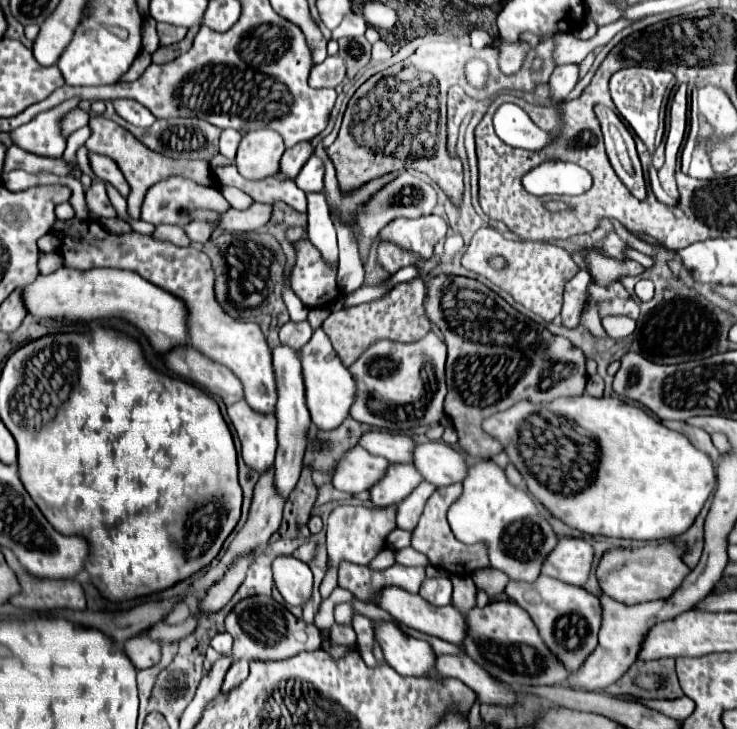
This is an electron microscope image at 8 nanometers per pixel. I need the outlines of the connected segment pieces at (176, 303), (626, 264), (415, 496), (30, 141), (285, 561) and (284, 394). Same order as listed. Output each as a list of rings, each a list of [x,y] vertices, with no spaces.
[[[61,267],[51,275],[37,277],[23,291],[23,301],[27,311],[41,319],[73,319],[91,321],[107,317],[123,317],[133,323],[141,333],[147,335],[149,343],[161,351],[169,353],[173,349],[189,345],[189,309],[183,299],[167,293],[161,287],[145,281],[133,271],[123,269],[89,269],[79,271],[71,267]]]
[[[595,249],[585,253],[585,261],[591,269],[591,277],[595,283],[607,285],[611,281],[617,281],[621,275],[637,275],[643,271],[643,267],[637,261],[615,261],[599,255]]]
[[[423,481],[405,501],[401,501],[401,505],[397,507],[397,519],[395,519],[397,527],[401,527],[405,531],[413,531],[413,527],[417,525],[417,519],[419,519],[419,515],[423,511],[425,501],[431,497],[431,493],[435,489],[437,489],[435,485]]]
[[[69,99],[55,109],[39,113],[33,121],[9,133],[13,145],[33,155],[61,157],[65,149],[65,137],[59,133],[59,119],[67,113],[67,109],[75,109],[77,105],[79,99]]]
[[[277,557],[273,577],[279,593],[289,605],[305,605],[313,593],[313,573],[307,563],[295,557]]]
[[[277,345],[273,349],[273,369],[275,369],[277,395],[279,395],[277,407],[275,407],[279,449],[277,449],[277,459],[273,465],[273,485],[275,485],[275,489],[279,489],[279,495],[287,501],[301,475],[303,455],[305,455],[305,447],[307,447],[307,431],[311,425],[309,409],[305,405],[305,385],[303,385],[303,369],[301,369],[301,361],[299,361],[299,349],[289,347],[289,345]]]

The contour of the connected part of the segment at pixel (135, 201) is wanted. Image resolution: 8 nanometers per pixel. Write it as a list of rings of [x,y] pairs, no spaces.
[[[92,116],[89,120],[89,127],[92,134],[85,142],[85,147],[93,153],[101,153],[101,155],[107,155],[111,157],[117,167],[121,169],[121,173],[125,175],[127,183],[129,183],[129,197],[127,197],[127,203],[129,203],[129,215],[133,219],[139,219],[139,209],[141,209],[141,203],[143,203],[143,197],[147,193],[147,189],[171,175],[183,175],[183,177],[189,177],[201,185],[215,185],[213,177],[211,177],[211,167],[207,161],[203,159],[197,159],[197,161],[189,161],[189,159],[169,159],[165,155],[159,155],[151,149],[147,149],[143,143],[139,143],[129,131],[125,131],[123,127],[115,125],[115,122],[100,116]]]

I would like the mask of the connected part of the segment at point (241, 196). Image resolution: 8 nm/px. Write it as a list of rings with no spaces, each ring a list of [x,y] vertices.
[[[221,189],[221,193],[231,203],[233,209],[247,209],[253,203],[253,199],[239,189]]]

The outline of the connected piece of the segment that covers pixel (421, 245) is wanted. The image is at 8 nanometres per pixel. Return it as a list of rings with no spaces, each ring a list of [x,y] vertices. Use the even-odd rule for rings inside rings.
[[[427,215],[419,219],[393,219],[387,223],[381,233],[379,241],[391,241],[399,245],[401,249],[407,249],[415,255],[419,255],[421,261],[429,259],[429,243],[435,243],[441,239],[441,235],[447,233],[447,221],[439,215]],[[445,227],[445,229],[437,229]],[[435,235],[435,237],[431,237]]]

